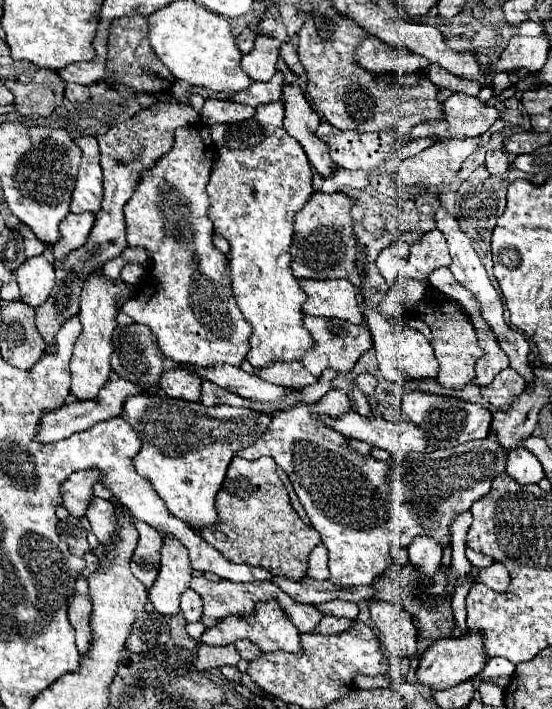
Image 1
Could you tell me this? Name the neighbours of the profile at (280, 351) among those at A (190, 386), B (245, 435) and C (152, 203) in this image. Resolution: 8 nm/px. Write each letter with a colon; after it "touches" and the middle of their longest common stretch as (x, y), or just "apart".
A: apart
B: apart
C: touches (239, 306)

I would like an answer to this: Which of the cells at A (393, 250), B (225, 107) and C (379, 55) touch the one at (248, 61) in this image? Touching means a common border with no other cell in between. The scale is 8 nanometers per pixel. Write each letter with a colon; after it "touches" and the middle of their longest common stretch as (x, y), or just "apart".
A: apart
B: apart
C: apart

